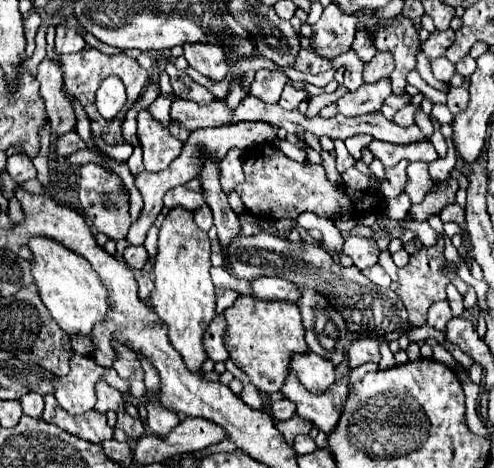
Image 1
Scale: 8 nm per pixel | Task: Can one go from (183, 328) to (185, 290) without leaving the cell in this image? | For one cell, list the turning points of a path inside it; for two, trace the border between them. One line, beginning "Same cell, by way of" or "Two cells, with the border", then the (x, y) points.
Same cell, by way of (181, 309)

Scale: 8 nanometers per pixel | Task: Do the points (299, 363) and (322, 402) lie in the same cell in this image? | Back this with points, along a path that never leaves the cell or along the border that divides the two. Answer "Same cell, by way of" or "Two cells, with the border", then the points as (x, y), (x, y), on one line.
Two cells, with the border (290, 372), (293, 372), (298, 377), (298, 380), (305, 386), (305, 389), (316, 394), (325, 393), (336, 381)

